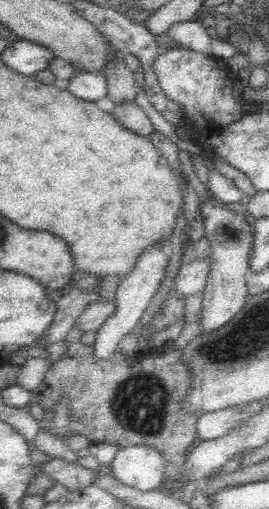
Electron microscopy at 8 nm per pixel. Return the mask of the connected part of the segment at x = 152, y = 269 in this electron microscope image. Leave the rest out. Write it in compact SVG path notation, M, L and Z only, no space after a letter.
M167 240L153 244L147 250L143 250L141 256L137 258L132 272L119 284L114 299L115 312L109 315L109 318L104 322L105 324L97 331L97 338L93 344L94 358L109 360L115 354L121 340L134 331L141 315L146 311L151 299L157 294L169 265L169 257L163 251L165 241Z

